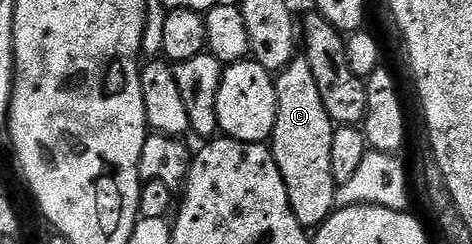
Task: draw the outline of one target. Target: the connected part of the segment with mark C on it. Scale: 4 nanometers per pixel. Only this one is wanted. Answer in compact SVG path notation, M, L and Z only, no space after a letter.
M296 56L284 70L274 75L274 79L277 120L269 139L271 155L277 160L281 180L285 180L293 216L297 216L305 228L318 228L337 209L332 163L333 136L337 127L329 112L325 112L321 88L317 88L317 79L313 77L307 58Z

